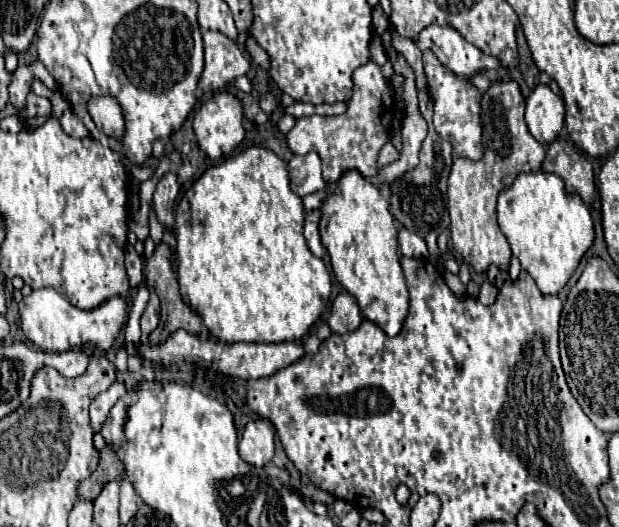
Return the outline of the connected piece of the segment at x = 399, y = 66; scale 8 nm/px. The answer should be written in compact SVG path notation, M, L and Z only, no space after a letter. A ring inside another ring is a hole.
M395 47L387 49L385 53L387 53L389 61L393 63L395 73L399 73L405 79L401 85L403 101L405 101L405 117L401 123L401 139L403 139L401 157L397 161L393 161L391 165L383 167L379 173L381 183L391 183L391 179L397 179L399 175L403 175L403 171L409 171L411 167L415 167L415 163L419 163L417 155L419 155L419 147L427 135L427 121L423 119L423 115L419 111L415 73L409 67L407 59L399 51L395 51Z

